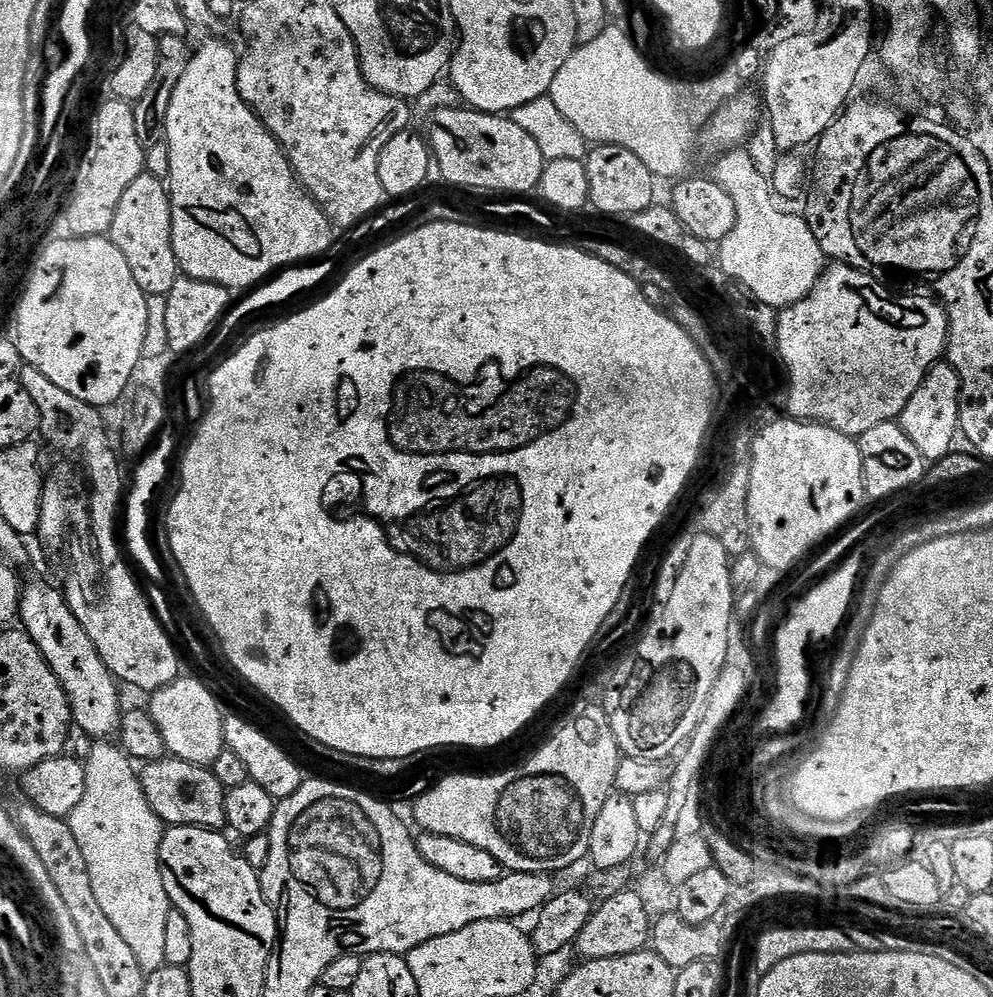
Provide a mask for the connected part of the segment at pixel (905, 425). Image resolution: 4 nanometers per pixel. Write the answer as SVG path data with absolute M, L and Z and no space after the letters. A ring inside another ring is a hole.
M947 362L936 364L928 371L922 386L914 390L910 402L906 402L906 410L902 410L898 421L900 429L918 446L925 461L935 462L953 451L952 444L958 440L960 432L960 376L954 366Z

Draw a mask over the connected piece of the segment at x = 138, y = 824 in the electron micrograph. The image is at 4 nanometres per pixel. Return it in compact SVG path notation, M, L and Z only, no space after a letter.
M96 742L96 744L92 748L92 753L89 754L88 758L83 761L84 768L86 772L86 782L88 785L86 786L85 797L82 798L82 802L78 804L78 806L74 806L74 810L72 813L67 816L68 825L70 826L70 830L74 830L74 834L78 838L78 846L82 846L82 854L86 854L86 862L90 866L90 882L94 882L94 894L98 898L98 903L102 905L102 910L107 916L110 918L110 922L114 922L114 927L118 929L118 934L122 934L122 938L126 941L126 943L130 946L130 950L134 950L134 954L138 957L138 966L142 966L142 970L145 974L153 972L154 970L158 970L164 965L164 959L166 958L166 949L165 949L165 935L166 935L166 918L168 917L168 913L170 911L170 905L168 902L168 895L166 894L166 886L162 882L162 874L160 873L160 843L162 842L162 838L164 837L166 828L162 821L158 818L158 814L154 814L154 810L150 806L150 802L146 798L146 794L142 790L142 786L140 785L140 778L137 772L137 769L134 767L133 761L130 759L127 752L124 751L123 747L117 746L116 748L112 745L112 742Z

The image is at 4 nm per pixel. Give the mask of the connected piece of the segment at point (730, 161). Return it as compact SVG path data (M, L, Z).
M729 151L721 155L721 160L716 164L714 179L716 183L730 194L736 211L736 225L734 230L725 240L718 244L718 264L728 275L729 281L736 281L741 288L747 290L755 299L768 303L774 309L783 310L791 304L797 304L800 300L806 300L816 290L820 283L821 275L826 267L826 257L821 248L817 248L814 234L809 232L807 223L802 222L796 216L783 212L779 203L774 201L774 189L769 177L760 176L755 169L754 162L748 156L747 151Z

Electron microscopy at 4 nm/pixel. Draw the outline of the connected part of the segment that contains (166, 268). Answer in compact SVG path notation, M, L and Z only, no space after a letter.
M150 175L139 176L130 182L122 202L118 202L118 214L114 214L110 239L130 265L134 282L142 286L147 296L168 296L174 290L174 282L182 273L174 254L172 241L172 203L168 197L165 181Z

